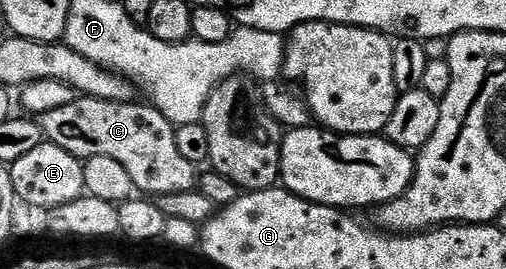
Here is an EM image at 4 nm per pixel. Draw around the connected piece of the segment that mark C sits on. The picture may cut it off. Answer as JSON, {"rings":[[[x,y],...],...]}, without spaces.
{"rings":[[[78,96],[67,107],[55,107],[55,111],[40,114],[39,124],[44,140],[71,151],[71,155],[88,159],[104,155],[106,159],[116,159],[131,175],[131,183],[138,194],[156,199],[163,195],[179,195],[180,192],[198,188],[198,166],[187,163],[187,158],[180,153],[176,128],[168,116],[165,117],[153,105],[137,105],[134,100],[127,103],[111,103],[98,97]]]}

